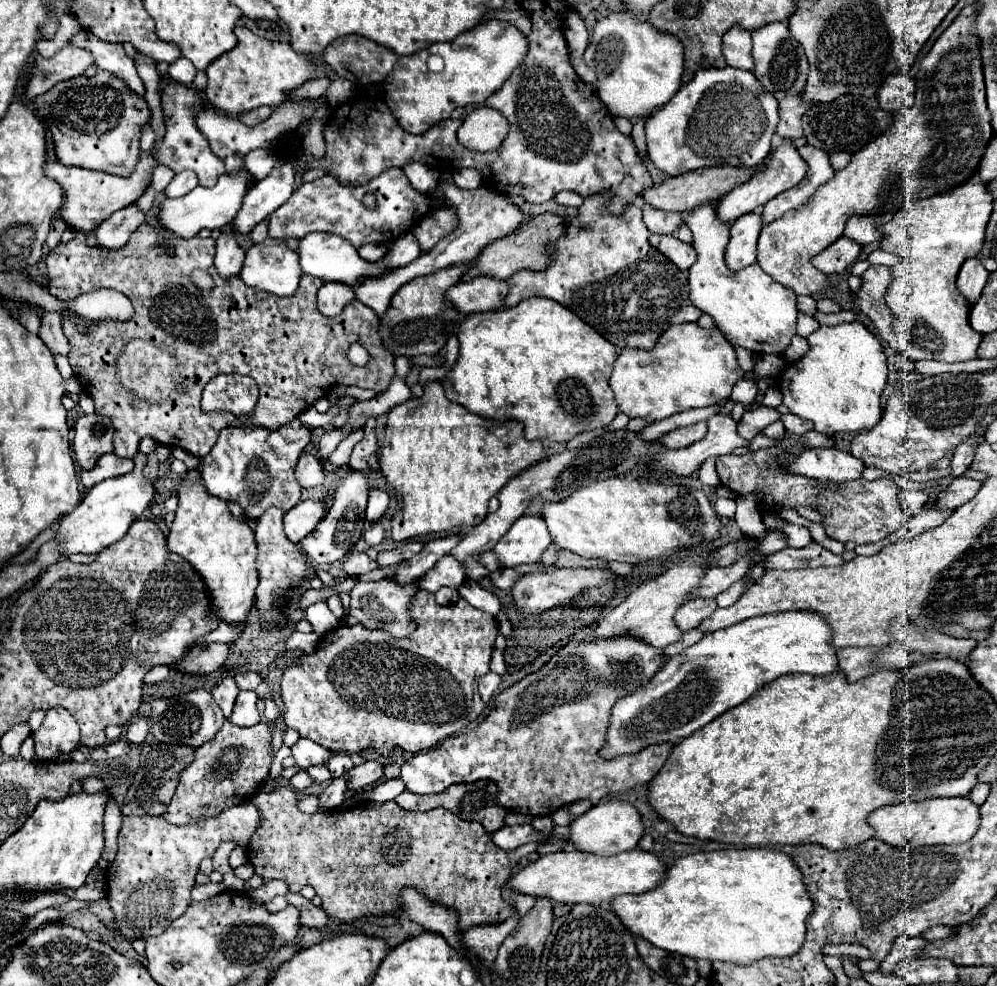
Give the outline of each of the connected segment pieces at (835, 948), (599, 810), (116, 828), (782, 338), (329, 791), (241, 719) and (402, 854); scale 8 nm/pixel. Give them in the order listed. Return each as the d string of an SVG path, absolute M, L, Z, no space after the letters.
M825 945L825 955L852 955L860 959L871 959L871 953L861 945Z
M607 801L591 807L587 813L575 817L571 821L571 843L577 845L581 851L597 853L597 855L615 855L621 851L635 849L641 835L645 831L643 819L631 803L625 801Z
M111 795L111 799L105 805L105 815L103 815L103 835L105 835L105 847L99 859L99 865L105 869L109 865L109 861L113 861L115 851L117 851L117 837L121 831L121 823L123 823L123 813L115 801L115 797Z
M719 201L697 205L685 217L685 225L693 233L693 247L697 251L697 261L689 269L691 301L715 319L715 325L729 341L735 341L753 353L781 355L795 335L797 295L793 289L773 281L757 263L741 271L727 269L723 255L729 241L729 223L719 219L717 205Z
M347 773L341 775L341 777L337 777L337 779L333 779L333 781L329 783L329 787L319 795L321 805L325 805L325 807L329 807L329 809L335 809L335 807L339 807L339 803L343 803L345 793L347 793L347 789L349 789L345 777L347 777Z
M241 691L237 695L233 713L231 713L231 717L227 721L233 723L233 725L237 725L237 727L257 725L261 721L261 717L259 717L259 711L255 707L255 701L257 701L255 691Z
M277 787L273 793L259 791L253 797L263 815L263 825L251 839L249 859L255 873L265 881L281 879L293 893L299 893L305 885L313 885L323 899L323 909L337 921L353 921L367 915L381 915L383 911L397 909L397 891L403 887L417 887L431 901L459 911L459 929L465 931L473 925L501 923L515 913L513 905L507 905L501 897L511 869L527 857L537 845L523 845L515 851L503 851L493 845L491 833L477 821L463 821L447 809L431 811L407 811L395 801L387 803L359 803L349 811L329 811L323 815L307 815L297 809L297 793L291 787Z

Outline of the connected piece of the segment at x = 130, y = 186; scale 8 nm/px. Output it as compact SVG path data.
M142 152L135 171L125 179L119 175L111 175L105 171L95 169L81 169L81 167L65 167L57 161L49 161L45 165L45 173L53 177L65 189L65 205L63 205L63 219L69 227L81 231L93 231L105 219L109 219L115 211L133 204L144 193L150 184L150 175L157 165L157 161L147 152Z

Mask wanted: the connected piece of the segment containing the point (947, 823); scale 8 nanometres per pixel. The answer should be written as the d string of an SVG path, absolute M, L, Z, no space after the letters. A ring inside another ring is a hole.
M941 797L923 801L903 801L889 807L879 807L869 815L869 825L875 829L875 837L903 849L915 849L923 845L959 845L969 841L979 829L981 807L969 797Z

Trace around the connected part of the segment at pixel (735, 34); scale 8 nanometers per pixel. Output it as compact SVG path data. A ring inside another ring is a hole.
M733 25L725 35L723 35L723 55L727 59L727 65L737 69L753 71L753 60L749 59L751 51L751 31Z

